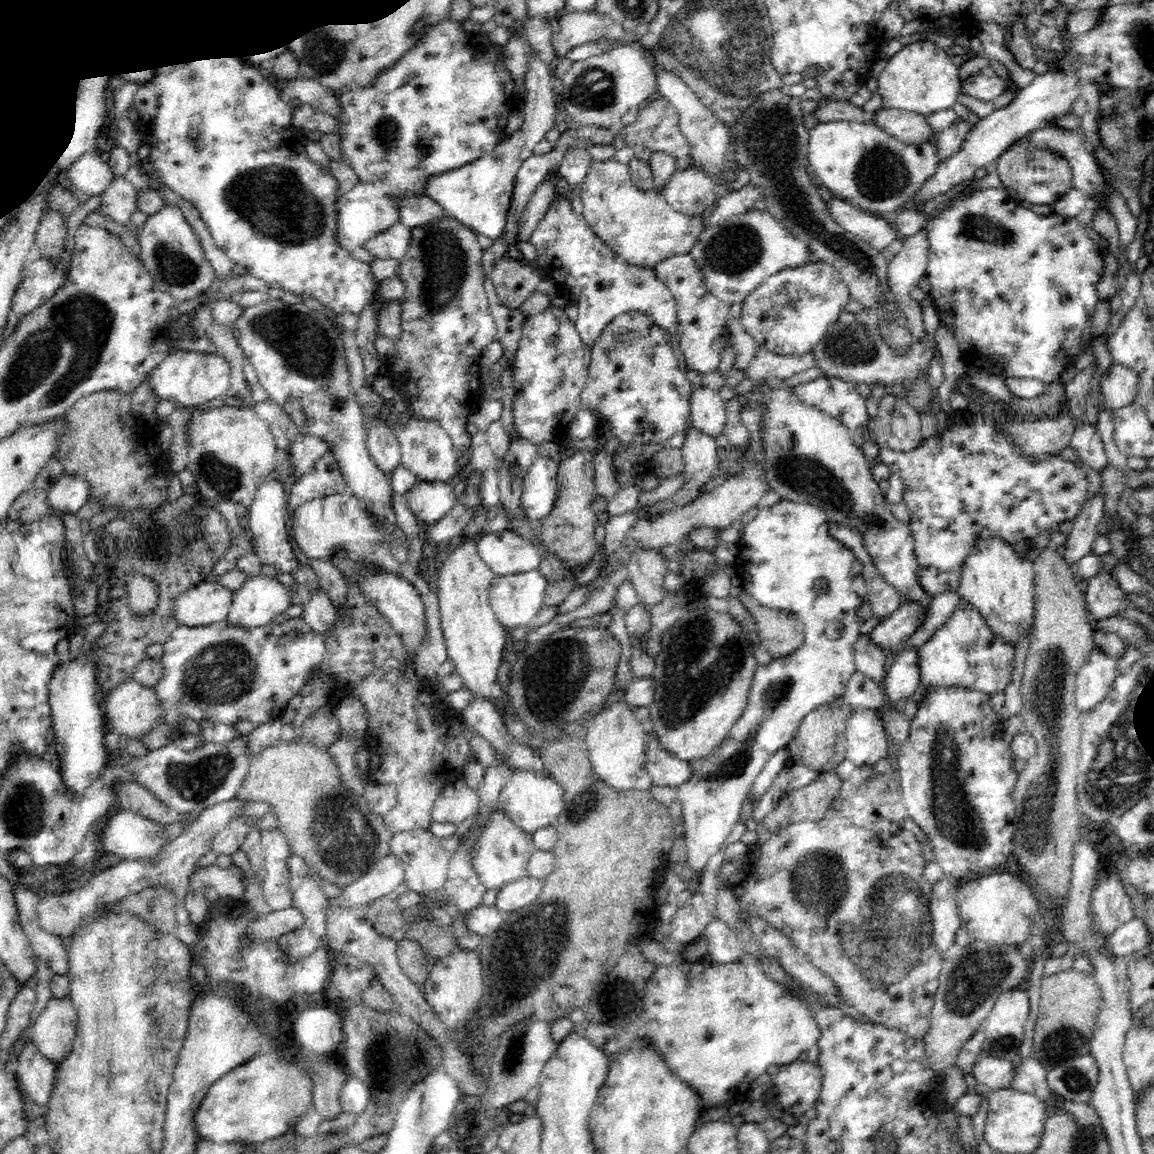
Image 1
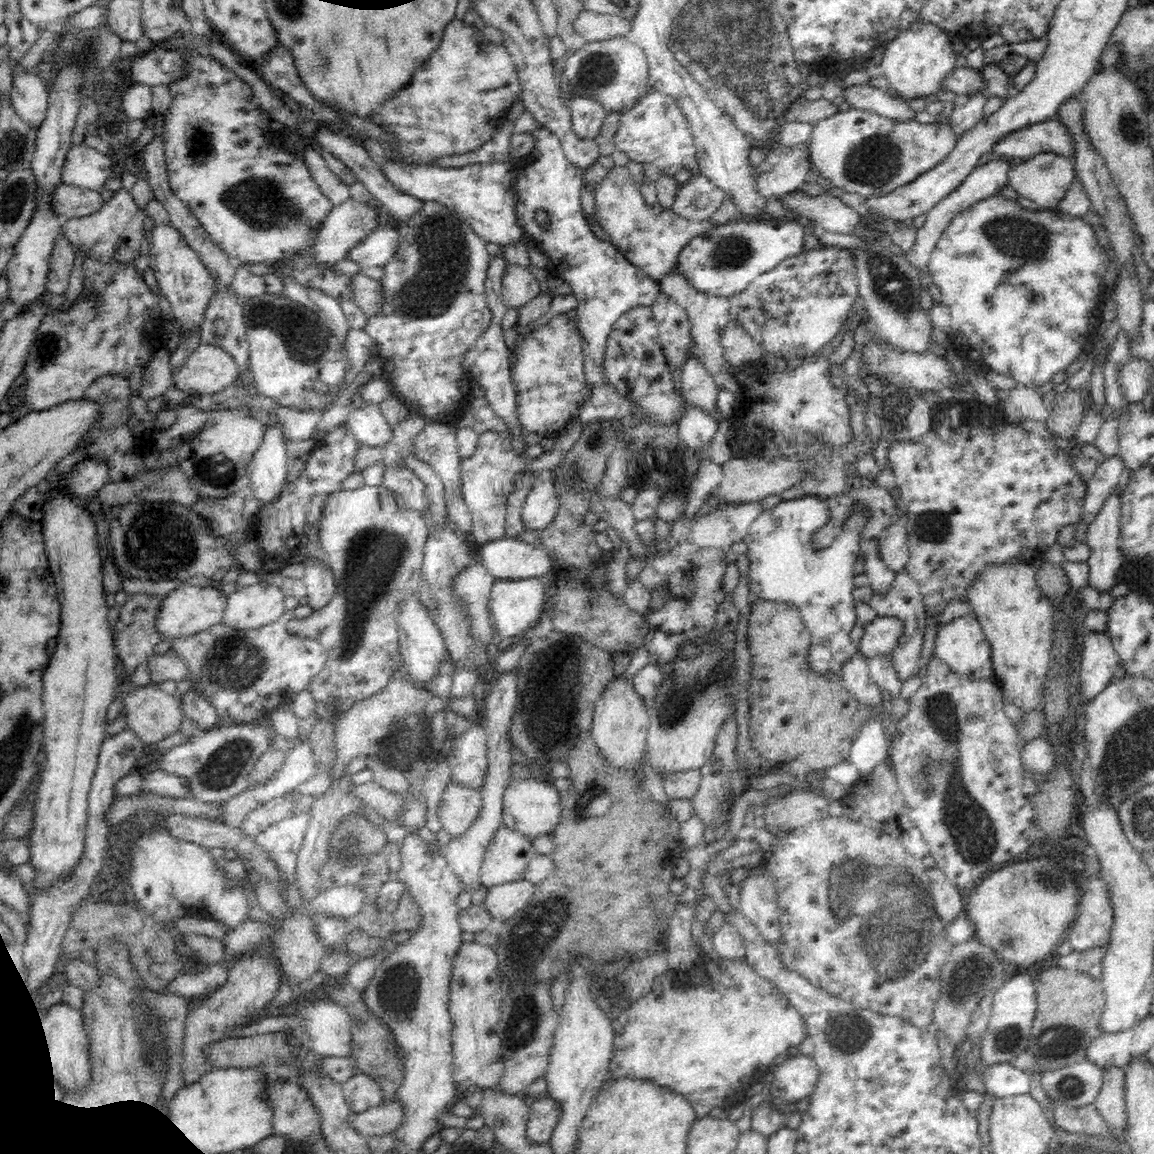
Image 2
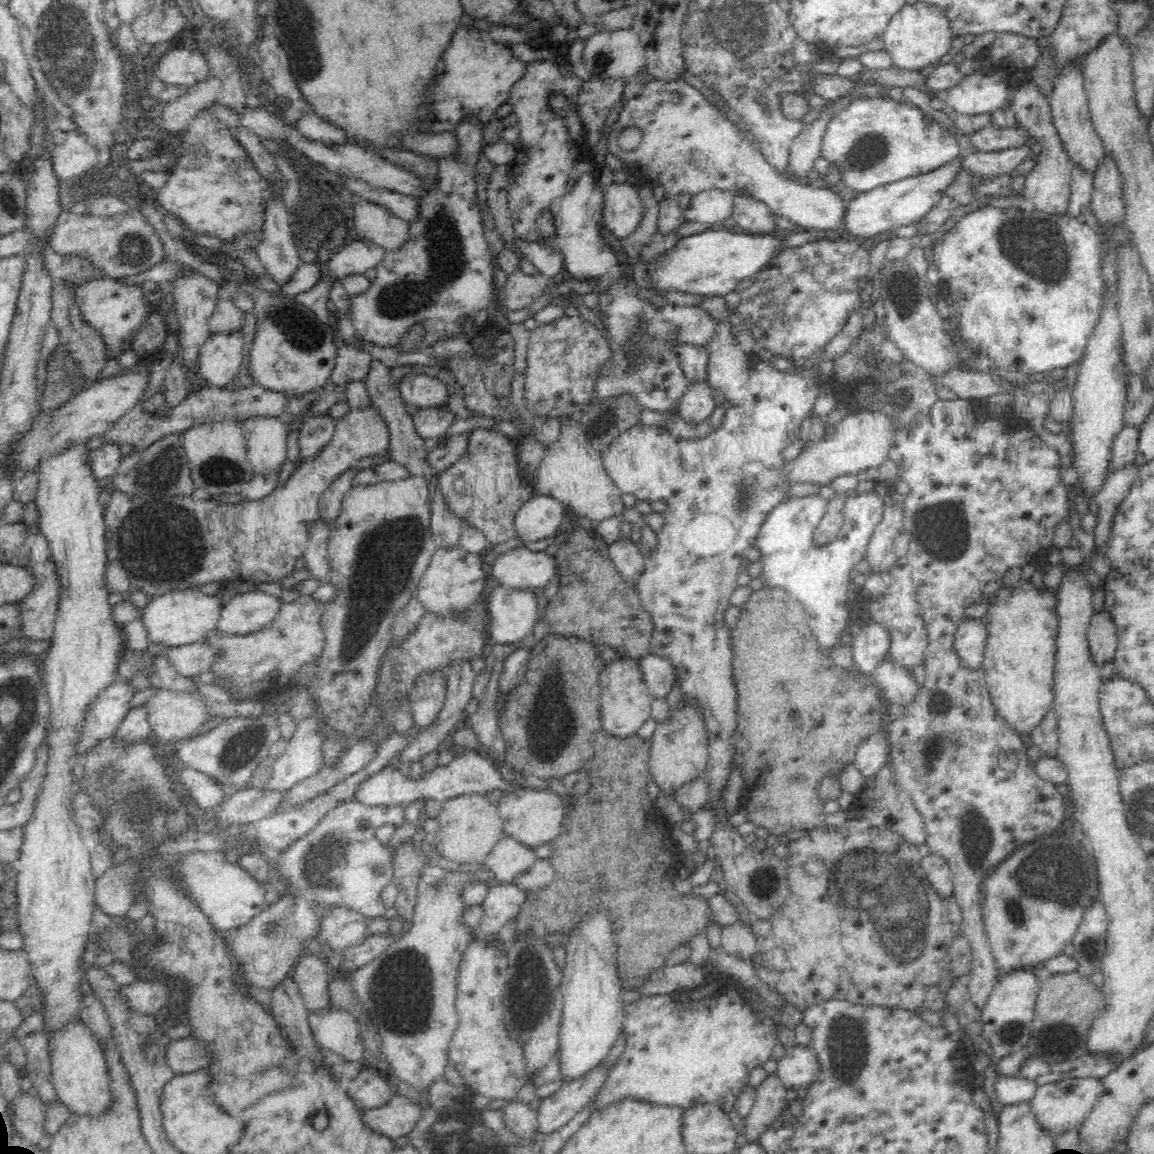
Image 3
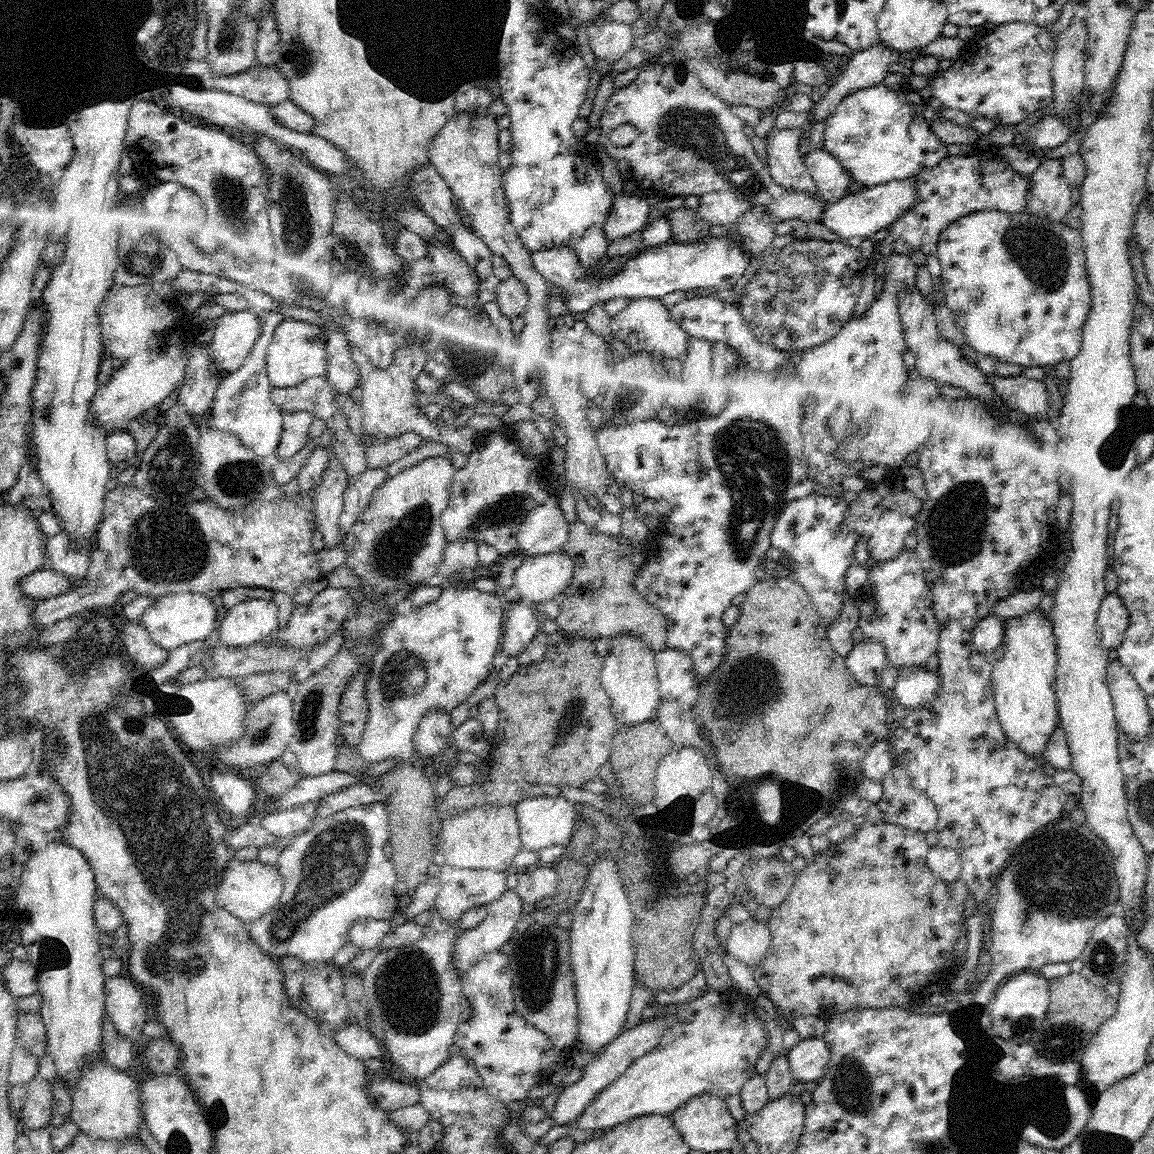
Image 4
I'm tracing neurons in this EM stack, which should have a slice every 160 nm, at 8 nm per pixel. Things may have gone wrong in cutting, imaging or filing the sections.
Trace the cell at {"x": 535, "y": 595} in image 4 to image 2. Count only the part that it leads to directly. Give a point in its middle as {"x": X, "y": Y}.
{"x": 507, "y": 560}

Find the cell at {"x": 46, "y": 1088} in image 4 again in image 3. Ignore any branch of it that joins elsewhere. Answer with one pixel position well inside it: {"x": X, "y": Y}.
{"x": 28, "y": 1120}

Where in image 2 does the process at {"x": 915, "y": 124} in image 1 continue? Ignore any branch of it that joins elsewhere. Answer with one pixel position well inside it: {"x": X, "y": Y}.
{"x": 867, "y": 97}

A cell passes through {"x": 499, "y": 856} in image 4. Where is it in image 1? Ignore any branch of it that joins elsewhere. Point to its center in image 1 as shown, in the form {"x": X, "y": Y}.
{"x": 456, "y": 803}

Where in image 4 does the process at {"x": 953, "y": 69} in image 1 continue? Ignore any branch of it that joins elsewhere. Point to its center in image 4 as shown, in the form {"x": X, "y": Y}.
{"x": 914, "y": 17}

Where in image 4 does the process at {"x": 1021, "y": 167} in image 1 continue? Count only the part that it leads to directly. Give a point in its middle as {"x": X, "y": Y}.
{"x": 1049, "y": 197}

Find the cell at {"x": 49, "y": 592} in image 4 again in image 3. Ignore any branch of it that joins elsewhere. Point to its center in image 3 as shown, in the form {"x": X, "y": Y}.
{"x": 5, "y": 585}

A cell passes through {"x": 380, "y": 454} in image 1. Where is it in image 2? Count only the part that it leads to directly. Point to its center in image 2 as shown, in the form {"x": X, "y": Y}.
{"x": 367, "y": 424}

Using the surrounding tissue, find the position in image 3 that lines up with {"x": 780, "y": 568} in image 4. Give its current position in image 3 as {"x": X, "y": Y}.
{"x": 774, "y": 567}

